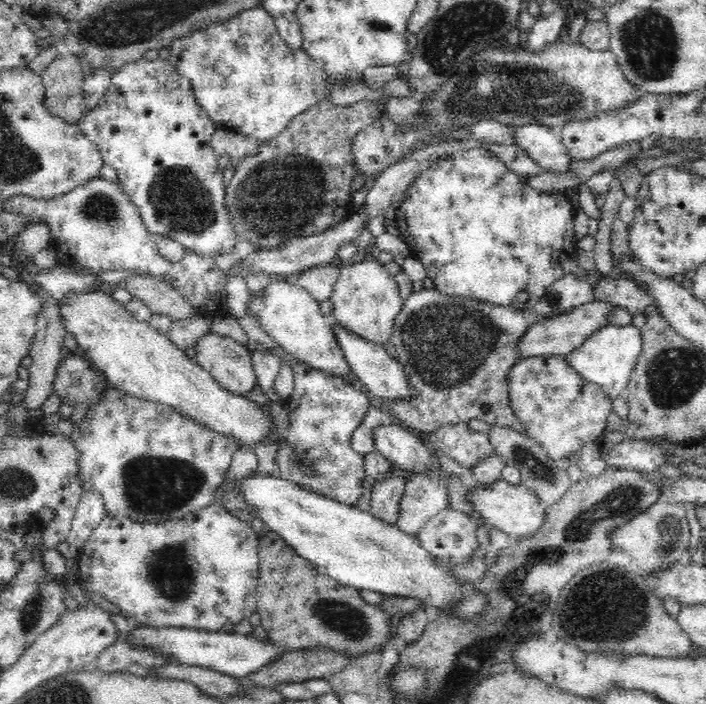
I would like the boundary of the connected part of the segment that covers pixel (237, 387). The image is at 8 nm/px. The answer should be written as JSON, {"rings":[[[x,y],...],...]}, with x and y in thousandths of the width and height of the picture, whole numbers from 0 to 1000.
{"rings":[[[299,472],[283,477],[273,491],[275,497],[278,497],[273,509],[278,510],[278,514],[283,517],[290,527],[295,527],[296,531],[306,538],[306,543],[312,545],[312,550],[317,551],[319,555],[346,563],[364,547],[356,510],[357,494],[340,489],[330,480],[300,474]]]}

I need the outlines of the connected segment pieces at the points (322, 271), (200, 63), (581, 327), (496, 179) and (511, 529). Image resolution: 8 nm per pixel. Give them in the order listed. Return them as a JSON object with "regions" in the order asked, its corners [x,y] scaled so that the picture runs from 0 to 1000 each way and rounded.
{"regions":[[[[480,372],[433,382],[418,395],[418,403],[433,411],[450,429],[466,426],[480,395]]],[[[373,10],[340,17],[323,30],[309,30],[293,40],[278,41],[265,51],[251,54],[241,64],[239,89],[268,114],[280,146],[292,158],[295,168],[300,169],[307,185],[312,182],[346,190],[371,206],[395,197],[418,165],[433,159],[448,146],[460,143],[470,128],[484,125],[500,109],[520,121],[516,104],[494,104],[493,109],[477,114],[459,98],[458,88],[448,87],[429,68],[412,68],[397,53],[390,24]]],[[[841,428],[816,436],[802,447],[766,452],[742,473],[742,477],[737,479],[737,483],[731,483],[732,509],[805,506],[810,497],[827,489],[840,472],[861,462],[858,449],[868,436],[858,428]]],[[[687,210],[671,213],[646,214],[630,226],[612,232],[601,244],[596,244],[589,256],[574,270],[571,286],[559,297],[558,320],[567,327],[568,337],[579,347],[582,364],[593,366],[605,384],[605,395],[615,399],[620,415],[639,422],[674,425],[714,436],[722,436],[731,442],[755,440],[765,422],[771,420],[773,409],[799,393],[799,371],[814,366],[817,345],[812,307],[814,295],[803,276],[799,273],[771,273],[765,268],[748,264],[746,253],[728,244],[708,227],[705,222]]],[[[705,682],[697,690],[674,689],[669,692],[669,706],[674,713],[674,729],[690,736],[691,746],[738,766],[751,764],[758,756],[768,754],[769,746],[776,741],[776,719],[765,712],[765,702],[738,686],[728,689]]]]}

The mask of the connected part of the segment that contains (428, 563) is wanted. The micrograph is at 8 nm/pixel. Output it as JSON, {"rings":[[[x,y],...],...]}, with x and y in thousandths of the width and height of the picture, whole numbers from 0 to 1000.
{"rings":[[[364,669],[339,688],[334,693],[346,697],[348,712],[365,723],[365,737],[377,744],[377,751],[397,761],[414,774],[425,791],[439,795],[446,808],[472,821],[492,834],[507,838],[538,841],[551,848],[589,851],[598,865],[605,861],[620,864],[622,874],[636,875],[654,886],[674,886],[674,881],[684,879],[694,864],[694,847],[683,837],[674,835],[667,825],[644,821],[633,807],[616,797],[605,780],[601,780],[589,761],[565,751],[562,744],[552,746],[533,737],[523,726],[511,727],[501,719],[487,717],[459,705],[432,697],[425,689],[394,679],[390,673],[370,675]]]}

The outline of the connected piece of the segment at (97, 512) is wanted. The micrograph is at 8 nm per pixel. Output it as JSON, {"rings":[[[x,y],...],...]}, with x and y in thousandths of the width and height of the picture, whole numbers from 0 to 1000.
{"rings":[[[119,697],[110,716],[106,736],[98,761],[92,767],[96,773],[96,793],[110,791],[120,771],[130,760],[132,750],[150,733],[147,707],[139,697]]]}

